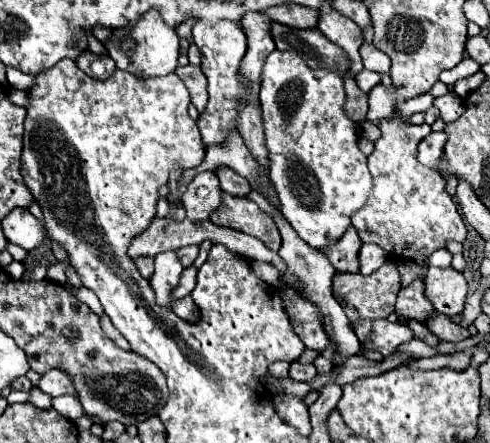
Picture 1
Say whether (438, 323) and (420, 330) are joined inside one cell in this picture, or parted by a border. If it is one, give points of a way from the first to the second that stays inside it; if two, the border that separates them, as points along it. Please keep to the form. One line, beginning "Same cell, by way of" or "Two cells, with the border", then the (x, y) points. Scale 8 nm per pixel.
Two cells, with the border (426, 323), (427, 328), (429, 328), (429, 330), (431, 330), (431, 332), (435, 334), (436, 339), (439, 339), (440, 341)

